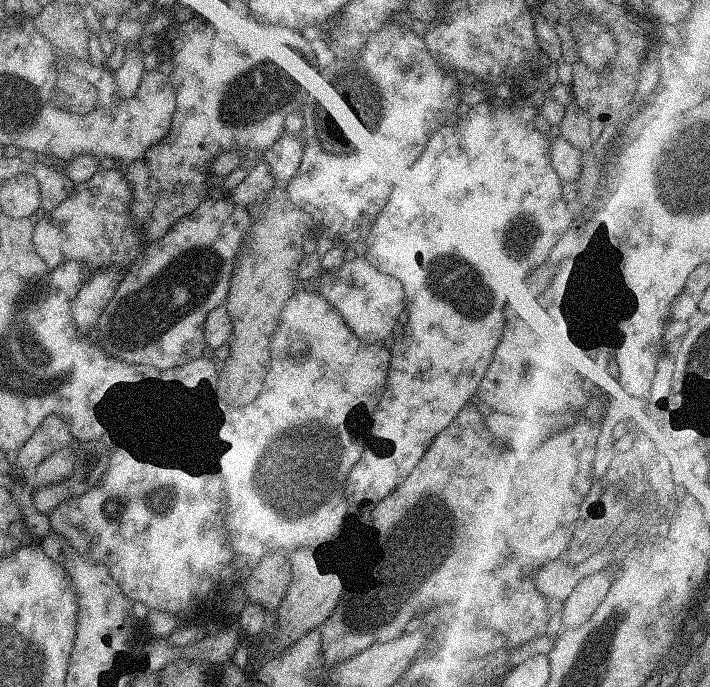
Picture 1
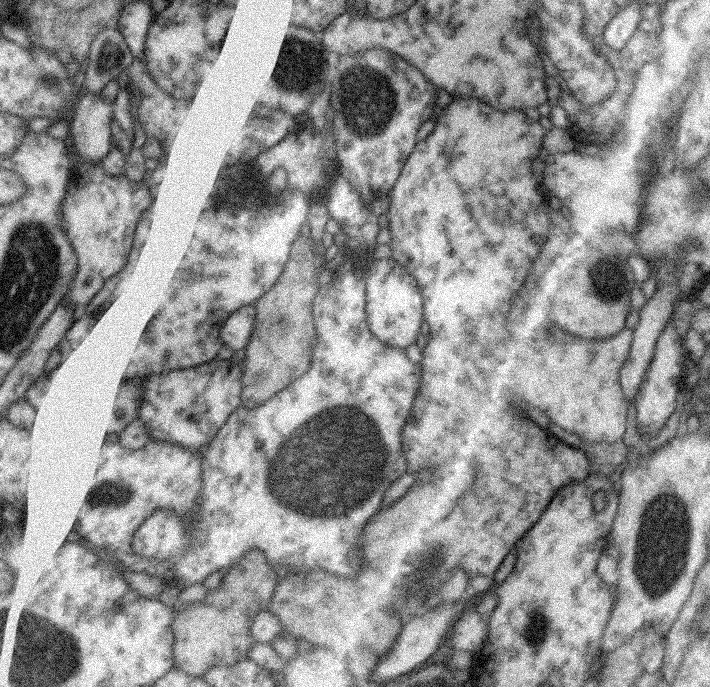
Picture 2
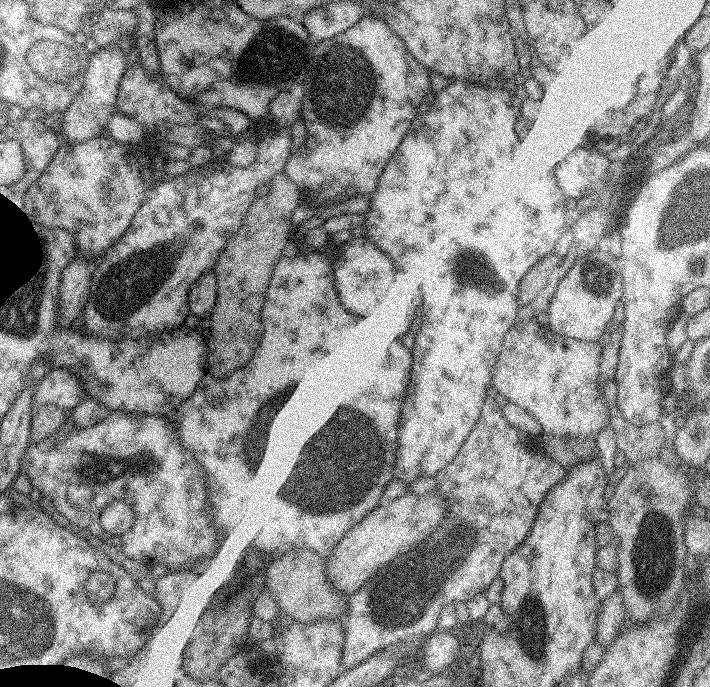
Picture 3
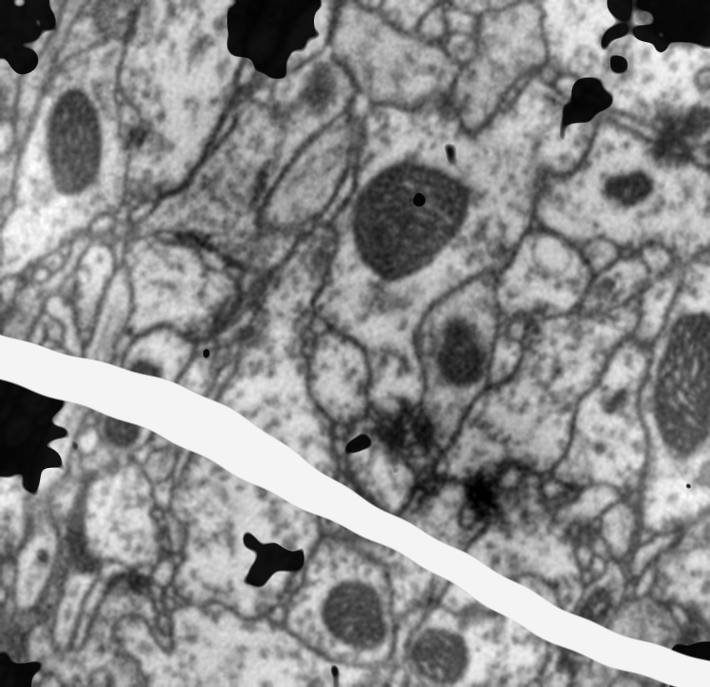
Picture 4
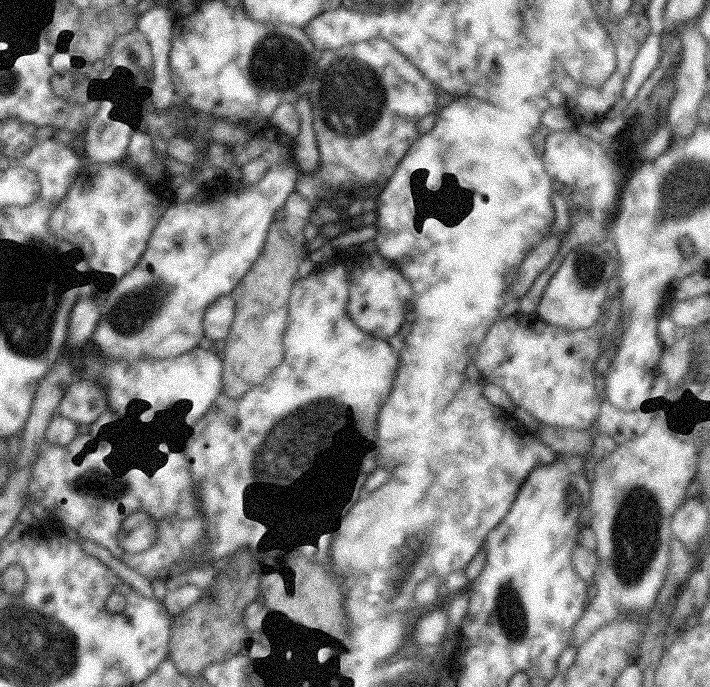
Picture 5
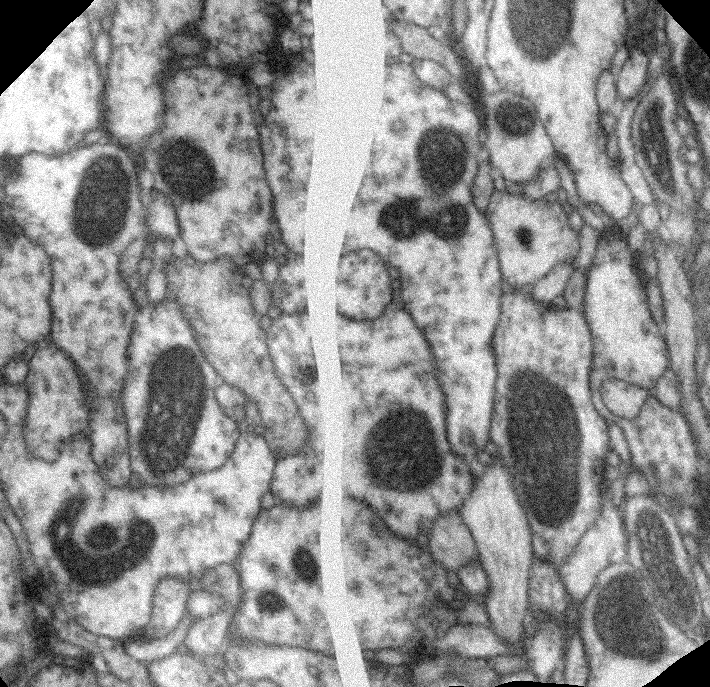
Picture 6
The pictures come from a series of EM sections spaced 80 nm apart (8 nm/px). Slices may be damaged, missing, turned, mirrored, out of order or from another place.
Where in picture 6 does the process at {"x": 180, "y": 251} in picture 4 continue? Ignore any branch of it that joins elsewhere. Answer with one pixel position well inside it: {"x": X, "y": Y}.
{"x": 534, "y": 238}

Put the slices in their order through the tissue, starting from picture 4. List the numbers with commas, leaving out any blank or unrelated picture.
4, 2, 5, 3, 1, 6

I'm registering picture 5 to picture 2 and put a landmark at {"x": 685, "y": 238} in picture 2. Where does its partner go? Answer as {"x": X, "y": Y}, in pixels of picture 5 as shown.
{"x": 664, "y": 233}

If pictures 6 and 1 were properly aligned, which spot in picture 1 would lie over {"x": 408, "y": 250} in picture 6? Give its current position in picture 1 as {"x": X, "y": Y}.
{"x": 427, "y": 305}

